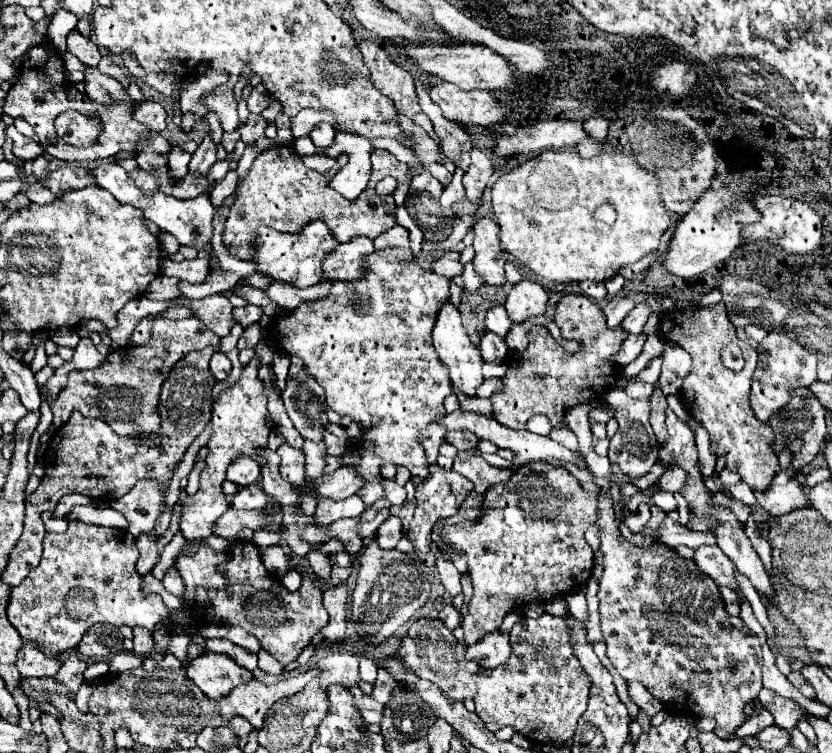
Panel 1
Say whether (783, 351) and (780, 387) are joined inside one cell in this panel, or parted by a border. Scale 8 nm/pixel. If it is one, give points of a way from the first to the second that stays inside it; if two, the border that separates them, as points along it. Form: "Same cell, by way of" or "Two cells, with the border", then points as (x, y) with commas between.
Same cell, by way of (790, 368)

